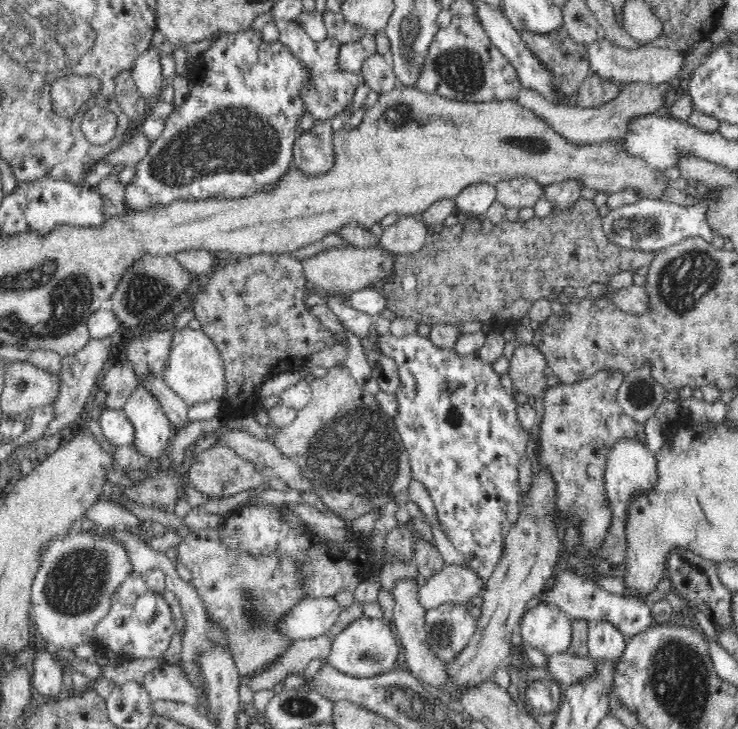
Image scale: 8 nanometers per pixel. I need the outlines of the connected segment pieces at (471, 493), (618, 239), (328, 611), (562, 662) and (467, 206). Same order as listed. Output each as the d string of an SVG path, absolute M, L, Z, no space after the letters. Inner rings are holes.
M390 332L379 335L378 352L398 365L399 388L394 394L398 412L392 417L393 428L407 453L412 478L424 484L434 500L438 520L448 540L464 554L469 568L485 584L500 564L504 538L520 516L517 466L529 453L530 432L519 422L515 395L502 388L500 374L494 371L492 364L479 360L479 356L462 358L454 349L439 348L431 342L430 336L415 333L397 337ZM444 382L450 384L450 394L442 390Z
M649 197L632 204L625 204L618 208L610 209L610 212L608 212L605 217L601 218L601 222L603 231L610 242L623 246L629 251L636 249L657 252L658 250L661 251L664 248L678 244L688 237L700 236L710 241L710 243L713 243L714 232L712 232L710 225L706 223L706 216L708 216L708 212L710 212L710 206L712 206L712 203L698 203L696 201L695 205L688 207L684 206L680 201L671 203L669 201L664 202Z
M308 597L280 620L278 629L294 640L317 637L338 622L342 609L334 597Z
M567 652L556 653L548 655L546 670L549 678L568 687L590 678L596 670L596 663L590 656L577 657Z
M488 183L468 185L455 198L456 211L464 214L484 214L495 200L495 187Z

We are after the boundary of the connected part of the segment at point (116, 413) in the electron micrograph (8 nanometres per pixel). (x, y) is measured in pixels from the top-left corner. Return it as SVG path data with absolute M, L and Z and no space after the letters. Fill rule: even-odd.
M104 408L99 419L102 433L114 447L128 446L134 442L134 426L122 408L115 410Z

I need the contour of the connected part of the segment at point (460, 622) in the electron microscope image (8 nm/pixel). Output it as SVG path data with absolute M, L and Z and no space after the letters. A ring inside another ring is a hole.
M442 603L425 611L429 648L444 663L451 661L475 635L477 620L465 605Z

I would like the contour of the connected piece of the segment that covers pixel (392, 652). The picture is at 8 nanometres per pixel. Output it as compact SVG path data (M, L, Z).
M362 615L362 618L358 618L348 628L344 628L342 634L334 639L334 646L331 646L330 656L326 661L341 674L355 678L370 678L394 670L398 654L400 654L398 640L394 642L394 634L386 626L386 622Z

